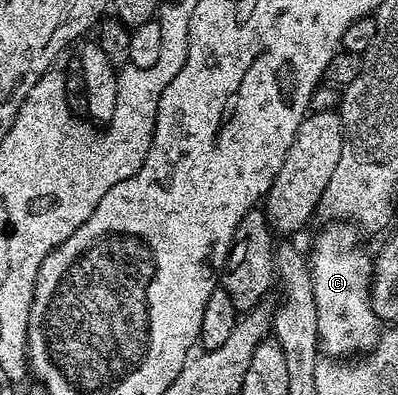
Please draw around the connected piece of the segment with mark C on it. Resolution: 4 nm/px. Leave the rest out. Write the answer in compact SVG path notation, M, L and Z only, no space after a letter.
M339 221L335 227L327 227L316 239L315 248L309 251L313 297L317 301L317 333L319 346L327 351L355 351L358 347L374 347L381 334L381 321L375 315L371 304L371 280L373 278L373 259L363 247L359 247L360 236L354 226Z

